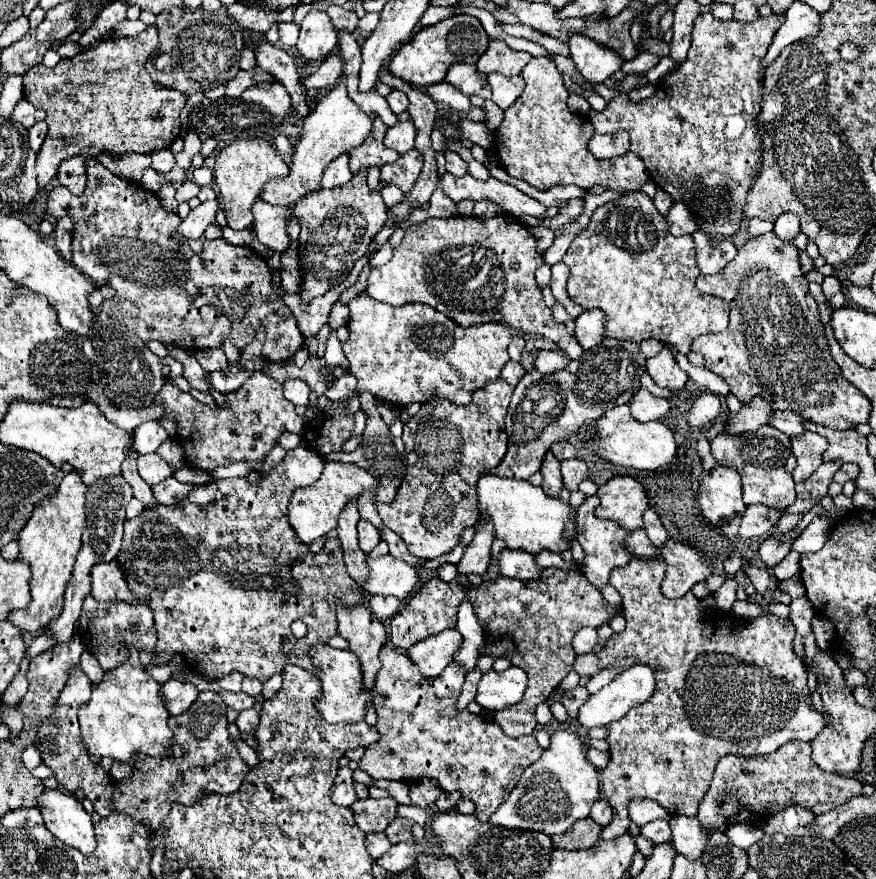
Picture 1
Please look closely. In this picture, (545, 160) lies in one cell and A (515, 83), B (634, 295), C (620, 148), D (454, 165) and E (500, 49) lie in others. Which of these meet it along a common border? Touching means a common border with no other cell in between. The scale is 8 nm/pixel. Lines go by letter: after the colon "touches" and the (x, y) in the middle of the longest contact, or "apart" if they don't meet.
A: touches (521, 92)
B: touches (631, 192)
C: touches (601, 159)
D: apart
E: touches (525, 65)

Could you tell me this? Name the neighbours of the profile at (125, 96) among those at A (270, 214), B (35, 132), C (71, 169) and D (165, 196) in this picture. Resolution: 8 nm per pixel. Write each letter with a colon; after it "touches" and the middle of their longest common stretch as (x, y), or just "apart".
A: apart
B: touches (45, 136)
C: touches (66, 159)
D: apart

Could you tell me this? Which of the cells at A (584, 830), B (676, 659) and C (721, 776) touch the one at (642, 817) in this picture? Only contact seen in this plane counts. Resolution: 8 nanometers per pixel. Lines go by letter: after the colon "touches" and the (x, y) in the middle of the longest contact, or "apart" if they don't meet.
A: apart
B: touches (646, 798)
C: apart

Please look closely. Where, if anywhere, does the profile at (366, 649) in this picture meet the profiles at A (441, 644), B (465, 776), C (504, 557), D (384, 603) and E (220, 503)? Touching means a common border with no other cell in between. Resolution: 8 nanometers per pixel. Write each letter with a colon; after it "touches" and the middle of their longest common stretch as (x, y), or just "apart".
A: apart
B: touches (379, 668)
C: apart
D: touches (373, 612)
E: touches (336, 615)

